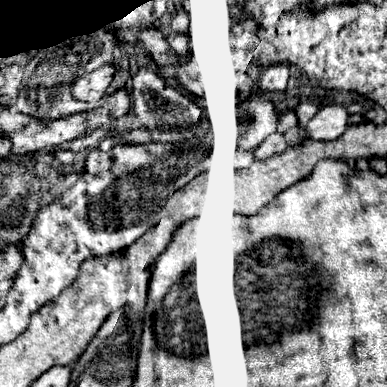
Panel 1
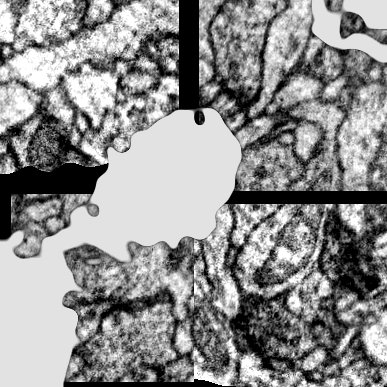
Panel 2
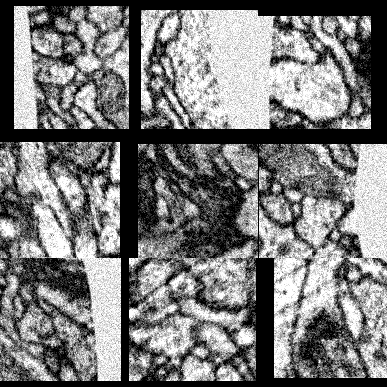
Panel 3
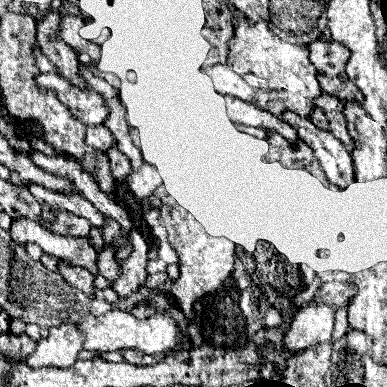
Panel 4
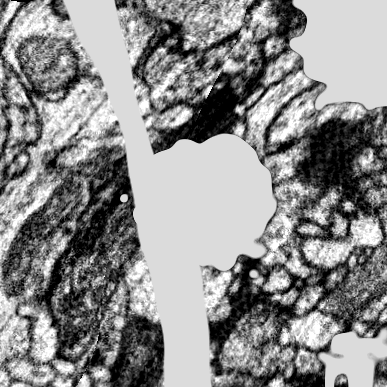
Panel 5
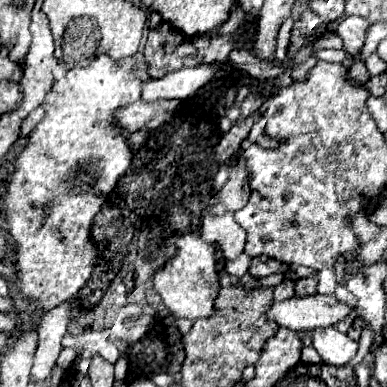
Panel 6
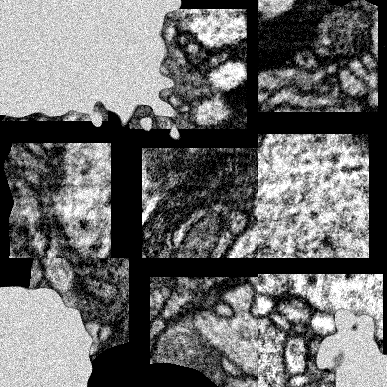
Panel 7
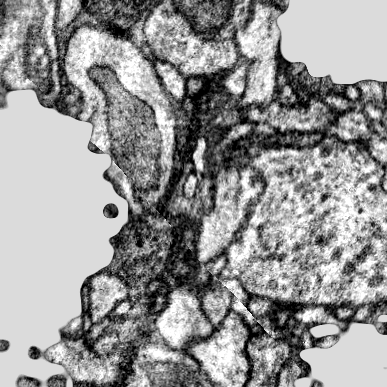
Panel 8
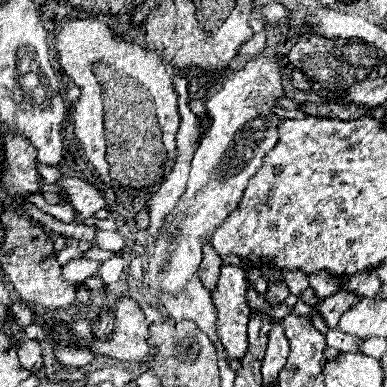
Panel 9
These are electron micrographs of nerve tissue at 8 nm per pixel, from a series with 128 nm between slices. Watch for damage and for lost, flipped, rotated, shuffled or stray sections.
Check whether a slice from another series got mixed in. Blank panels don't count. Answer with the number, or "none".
1

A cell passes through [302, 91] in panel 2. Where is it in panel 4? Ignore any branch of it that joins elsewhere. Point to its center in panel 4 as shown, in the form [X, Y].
[219, 79]

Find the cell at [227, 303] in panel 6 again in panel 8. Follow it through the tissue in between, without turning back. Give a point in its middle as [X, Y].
[267, 353]

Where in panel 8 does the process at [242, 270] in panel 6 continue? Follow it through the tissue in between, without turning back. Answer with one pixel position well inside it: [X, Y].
[258, 307]

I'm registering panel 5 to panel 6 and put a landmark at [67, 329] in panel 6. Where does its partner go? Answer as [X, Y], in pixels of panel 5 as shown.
[49, 362]

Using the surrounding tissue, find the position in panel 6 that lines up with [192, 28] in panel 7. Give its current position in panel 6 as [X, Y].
[174, 26]

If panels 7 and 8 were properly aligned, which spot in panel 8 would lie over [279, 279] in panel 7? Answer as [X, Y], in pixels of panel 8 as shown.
[267, 285]

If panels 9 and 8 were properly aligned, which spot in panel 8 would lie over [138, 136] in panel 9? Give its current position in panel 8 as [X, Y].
[141, 141]

